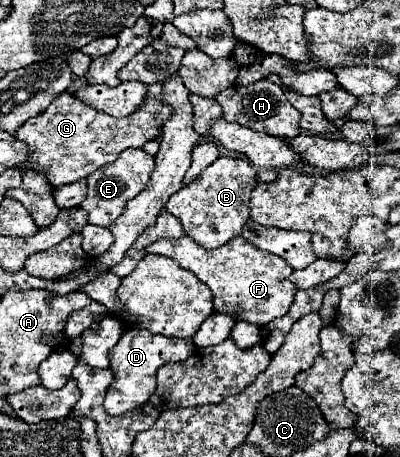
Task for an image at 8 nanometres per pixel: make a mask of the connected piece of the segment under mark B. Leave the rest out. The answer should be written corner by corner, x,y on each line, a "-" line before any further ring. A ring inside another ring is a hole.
220,157
190,185
176,191
168,203
166,211
180,219
188,237
192,237
204,249
214,249
224,245
228,239
242,233
242,227
250,219
250,193
258,185
256,169
242,159

